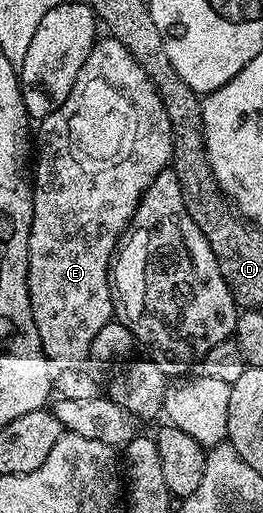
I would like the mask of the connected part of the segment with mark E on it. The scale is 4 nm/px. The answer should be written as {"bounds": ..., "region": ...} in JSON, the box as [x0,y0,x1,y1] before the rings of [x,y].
{"bounds":[26,38,173,366],"region":[[[113,38],[99,39],[95,43],[94,49],[88,54],[88,58],[84,62],[84,66],[80,70],[80,74],[76,78],[76,82],[72,86],[72,90],[68,94],[68,98],[64,98],[64,102],[52,114],[40,120],[36,128],[36,156],[38,152],[38,165],[33,165],[32,168],[32,187],[34,190],[34,213],[32,214],[32,226],[30,227],[30,241],[28,242],[28,270],[26,271],[26,281],[28,282],[28,290],[30,291],[30,305],[32,306],[32,318],[36,322],[36,330],[38,337],[42,343],[42,349],[46,352],[46,359],[51,362],[57,362],[59,365],[70,366],[75,362],[82,362],[78,360],[87,359],[90,356],[90,347],[92,346],[92,338],[96,338],[96,334],[100,334],[100,330],[104,330],[104,326],[111,323],[115,319],[114,314],[114,295],[110,293],[110,282],[112,279],[112,261],[116,255],[116,249],[119,247],[120,241],[123,239],[124,233],[130,227],[130,219],[134,217],[136,206],[140,202],[140,198],[144,194],[144,190],[148,190],[148,186],[152,182],[152,178],[156,178],[156,174],[160,174],[171,163],[171,156],[173,154],[173,132],[172,125],[169,122],[168,114],[165,112],[164,102],[161,101],[161,96],[154,88],[153,83],[149,80],[148,74],[141,68],[140,62],[133,57],[133,55],[125,48],[120,41]]]}

